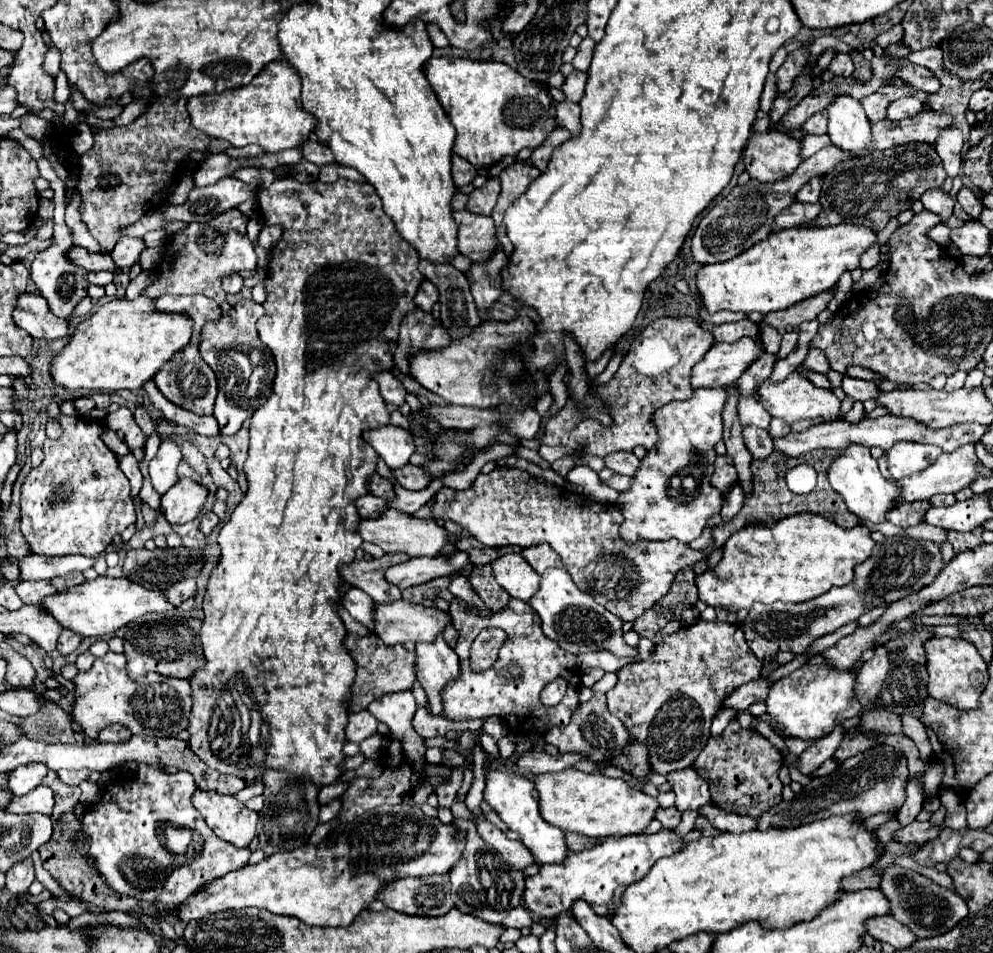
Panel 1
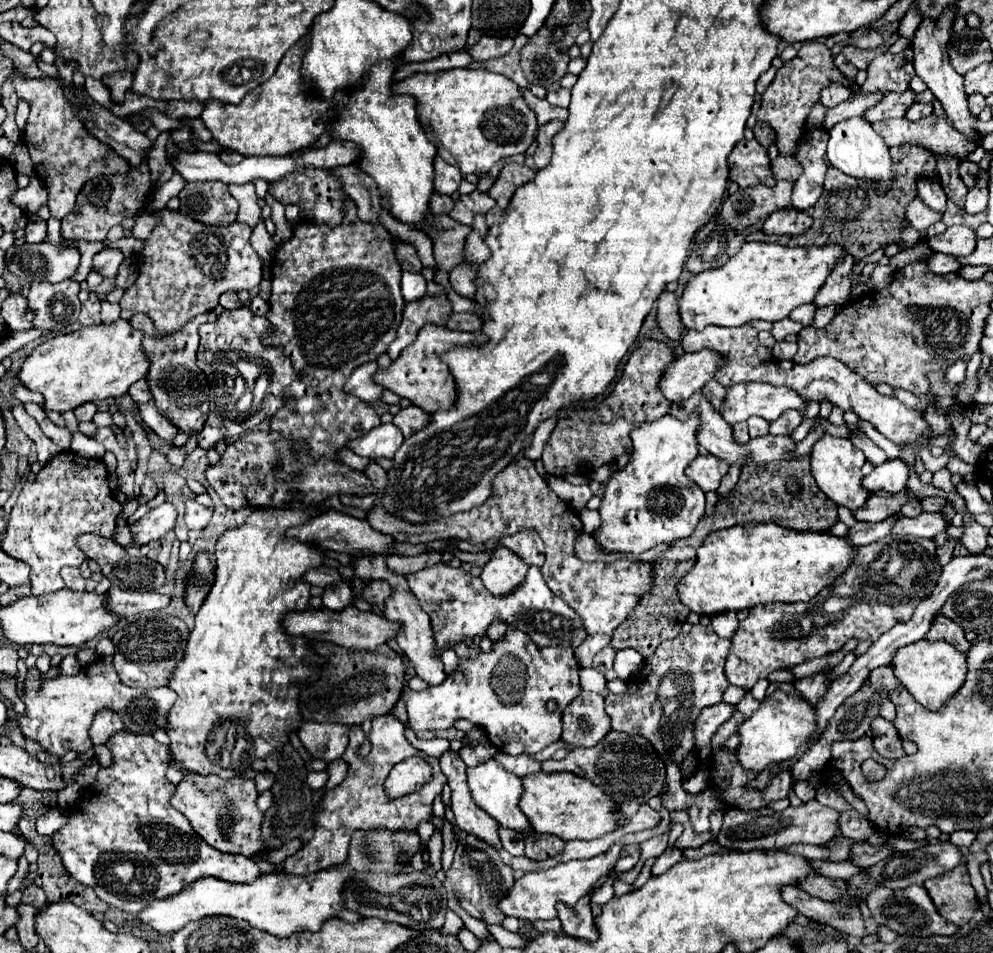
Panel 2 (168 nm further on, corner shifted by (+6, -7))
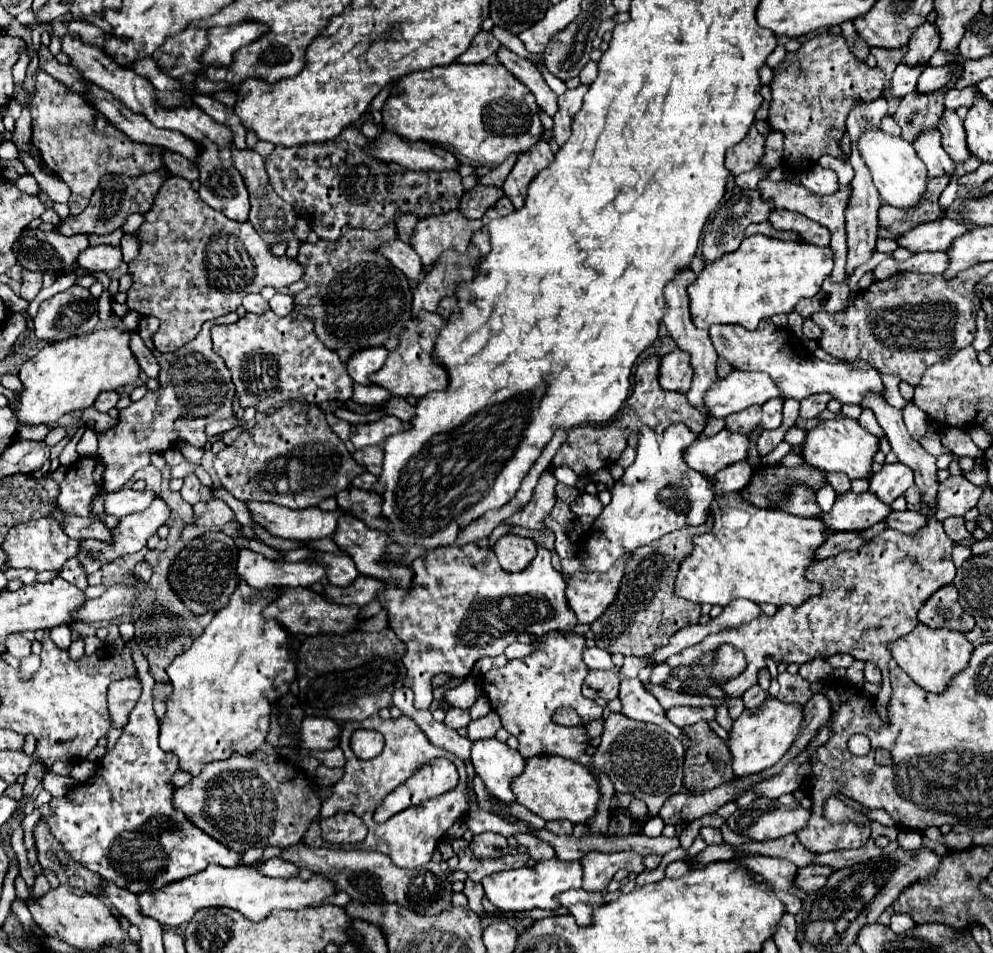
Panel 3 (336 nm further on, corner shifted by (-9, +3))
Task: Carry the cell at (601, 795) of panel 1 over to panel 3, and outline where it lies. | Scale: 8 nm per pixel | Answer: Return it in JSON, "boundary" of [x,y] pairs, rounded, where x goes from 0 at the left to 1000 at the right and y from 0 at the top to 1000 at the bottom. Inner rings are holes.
{"boundary":[[[537,793],[531,795],[527,812],[515,818],[515,829],[519,833],[519,842],[545,856],[547,860],[575,860],[577,865],[591,863],[605,837],[603,825],[589,804],[581,800],[563,795],[563,793]]]}

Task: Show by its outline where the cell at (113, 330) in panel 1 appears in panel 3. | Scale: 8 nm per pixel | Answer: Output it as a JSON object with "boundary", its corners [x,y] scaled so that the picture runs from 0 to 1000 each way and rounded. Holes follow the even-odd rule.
{"boundary":[[[106,344],[106,346],[96,346],[92,350],[86,350],[86,353],[76,353],[76,355],[63,357],[63,359],[47,361],[35,376],[27,378],[19,388],[19,399],[23,401],[21,413],[15,411],[15,418],[19,424],[15,428],[15,434],[17,434],[19,443],[25,447],[53,445],[69,432],[82,432],[82,430],[90,428],[96,422],[98,413],[102,413],[106,409],[120,409],[122,405],[136,401],[140,397],[142,386],[130,365],[130,355],[132,355],[132,350],[128,350],[128,348],[122,348],[118,344]]]}

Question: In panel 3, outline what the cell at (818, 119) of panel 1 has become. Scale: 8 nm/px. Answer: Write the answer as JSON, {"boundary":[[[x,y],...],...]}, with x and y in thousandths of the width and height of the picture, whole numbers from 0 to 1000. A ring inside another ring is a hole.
{"boundary":[[[905,67],[901,78],[899,78],[899,92],[897,99],[903,103],[909,103],[911,99],[919,97],[923,90],[923,82],[927,80],[927,76],[932,73],[932,69],[913,69],[913,67]]]}

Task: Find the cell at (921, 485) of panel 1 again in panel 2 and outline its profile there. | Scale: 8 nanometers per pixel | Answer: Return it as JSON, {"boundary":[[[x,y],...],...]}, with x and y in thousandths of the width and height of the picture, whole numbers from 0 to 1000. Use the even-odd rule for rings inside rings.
{"boundary":[[[908,514],[908,516],[902,516],[902,518],[896,518],[892,523],[886,523],[886,520],[876,520],[874,527],[870,529],[870,533],[866,533],[866,537],[860,537],[862,546],[872,546],[872,548],[886,548],[890,544],[896,544],[896,541],[904,541],[908,531],[916,525],[931,525],[933,520],[928,518],[920,518],[916,514]]]}

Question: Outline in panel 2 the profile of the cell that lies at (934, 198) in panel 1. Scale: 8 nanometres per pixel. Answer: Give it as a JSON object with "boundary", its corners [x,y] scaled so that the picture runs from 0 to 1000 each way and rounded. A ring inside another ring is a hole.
{"boundary":[[[926,187],[924,206],[937,220],[943,220],[943,222],[951,222],[953,220],[953,210],[955,208],[953,208],[953,201],[949,199],[949,195],[945,195],[945,193],[939,193],[937,189]]]}

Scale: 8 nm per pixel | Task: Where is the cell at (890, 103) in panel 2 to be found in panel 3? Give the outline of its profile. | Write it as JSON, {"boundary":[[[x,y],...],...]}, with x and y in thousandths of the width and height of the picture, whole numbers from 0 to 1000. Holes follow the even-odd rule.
{"boundary":[[[934,69],[932,76],[927,78],[925,86],[923,86],[923,97],[927,99],[936,99],[936,97],[942,97],[950,90],[956,88],[956,84],[960,84],[962,78],[958,76],[956,69],[948,69],[948,71],[938,71]]]}

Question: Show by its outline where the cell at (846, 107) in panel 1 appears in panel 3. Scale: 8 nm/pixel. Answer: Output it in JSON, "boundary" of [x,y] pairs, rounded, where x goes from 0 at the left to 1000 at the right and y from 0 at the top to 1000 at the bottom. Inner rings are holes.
{"boundary":[[[873,134],[865,147],[867,166],[877,178],[879,193],[885,199],[885,208],[901,218],[921,218],[934,199],[934,176],[923,164],[921,155],[907,143],[895,143],[887,134]]]}

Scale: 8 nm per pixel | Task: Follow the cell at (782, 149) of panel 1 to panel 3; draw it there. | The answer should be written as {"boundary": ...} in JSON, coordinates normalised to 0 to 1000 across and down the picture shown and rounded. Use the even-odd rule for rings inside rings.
{"boundary":[[[756,132],[752,143],[730,162],[730,176],[734,178],[734,183],[742,185],[758,178],[764,166],[768,164],[768,149],[770,149],[770,143],[764,141],[760,132]]]}

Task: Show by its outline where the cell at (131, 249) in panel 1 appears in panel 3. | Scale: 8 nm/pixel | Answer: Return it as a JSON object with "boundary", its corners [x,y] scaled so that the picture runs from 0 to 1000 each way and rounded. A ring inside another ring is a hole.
{"boundary":[[[90,258],[78,269],[78,279],[92,285],[112,285],[120,281],[124,269],[118,258]]]}

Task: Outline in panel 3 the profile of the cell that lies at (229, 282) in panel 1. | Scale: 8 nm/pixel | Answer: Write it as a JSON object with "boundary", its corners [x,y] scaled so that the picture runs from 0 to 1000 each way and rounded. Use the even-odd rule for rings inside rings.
{"boundary":[[[249,308],[245,313],[245,321],[249,327],[255,327],[255,329],[267,329],[271,325],[271,319],[269,315],[265,315],[263,308]]]}

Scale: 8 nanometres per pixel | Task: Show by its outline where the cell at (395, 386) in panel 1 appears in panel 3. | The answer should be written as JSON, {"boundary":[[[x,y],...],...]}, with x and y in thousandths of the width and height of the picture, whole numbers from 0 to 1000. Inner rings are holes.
{"boundary":[[[378,363],[378,365],[370,365],[370,367],[358,369],[351,376],[351,382],[349,382],[351,395],[360,403],[372,403],[372,395],[386,384],[386,380],[390,378],[390,371],[392,369],[386,363]]]}

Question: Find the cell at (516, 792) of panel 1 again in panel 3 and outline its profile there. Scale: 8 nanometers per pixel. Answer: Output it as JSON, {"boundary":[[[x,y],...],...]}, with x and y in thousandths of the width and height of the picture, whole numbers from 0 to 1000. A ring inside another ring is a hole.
{"boundary":[[[501,774],[480,776],[474,783],[474,800],[478,810],[486,816],[492,833],[511,844],[519,839],[515,831],[515,818],[517,814],[525,812],[529,804],[529,797],[521,787],[513,785]]]}

